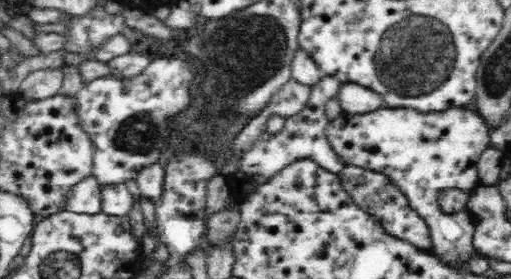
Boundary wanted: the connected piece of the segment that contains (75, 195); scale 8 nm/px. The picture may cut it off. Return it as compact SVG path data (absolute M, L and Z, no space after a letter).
M93 175L88 176L88 179L72 189L65 210L80 214L98 213L101 211L102 188Z

